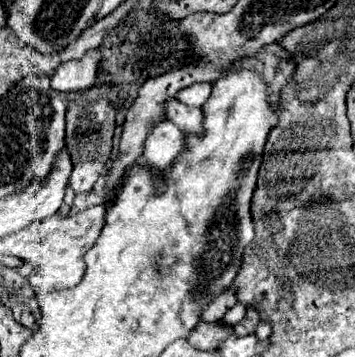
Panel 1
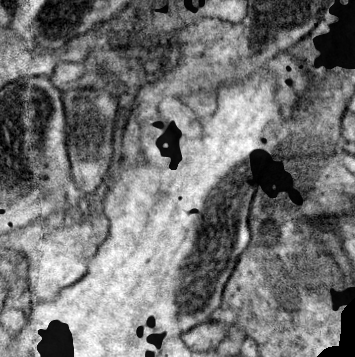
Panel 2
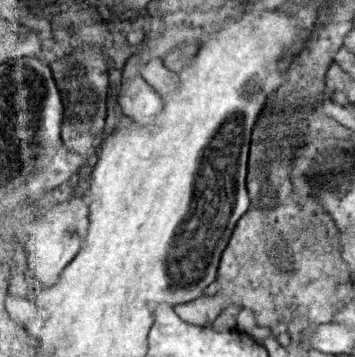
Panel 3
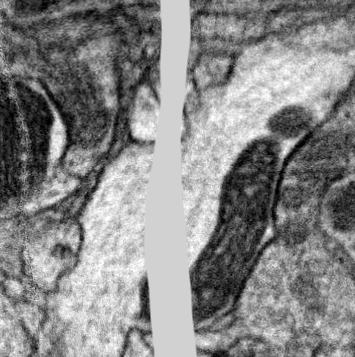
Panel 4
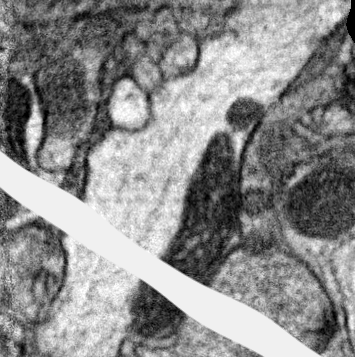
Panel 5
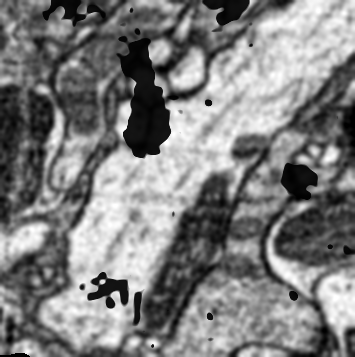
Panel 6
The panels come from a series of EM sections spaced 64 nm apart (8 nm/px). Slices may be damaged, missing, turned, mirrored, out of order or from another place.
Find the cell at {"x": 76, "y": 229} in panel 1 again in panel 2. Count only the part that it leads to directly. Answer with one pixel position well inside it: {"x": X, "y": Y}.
{"x": 58, "y": 254}

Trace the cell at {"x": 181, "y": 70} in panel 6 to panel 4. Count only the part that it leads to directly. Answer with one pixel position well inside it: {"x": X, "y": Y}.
{"x": 215, "y": 69}

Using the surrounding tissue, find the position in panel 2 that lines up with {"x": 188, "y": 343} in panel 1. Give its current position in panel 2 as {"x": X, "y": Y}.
{"x": 183, "y": 346}

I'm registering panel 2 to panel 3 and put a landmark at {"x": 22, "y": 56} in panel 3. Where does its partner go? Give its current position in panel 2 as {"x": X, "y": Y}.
{"x": 33, "y": 75}

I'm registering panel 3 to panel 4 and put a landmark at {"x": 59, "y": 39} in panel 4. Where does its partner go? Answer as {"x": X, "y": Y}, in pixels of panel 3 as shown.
{"x": 66, "y": 23}

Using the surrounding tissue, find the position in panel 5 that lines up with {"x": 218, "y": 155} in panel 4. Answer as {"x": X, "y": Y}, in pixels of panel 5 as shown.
{"x": 185, "y": 148}

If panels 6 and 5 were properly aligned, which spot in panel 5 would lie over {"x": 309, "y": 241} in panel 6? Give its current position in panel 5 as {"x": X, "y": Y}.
{"x": 309, "y": 210}

